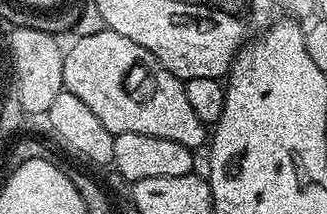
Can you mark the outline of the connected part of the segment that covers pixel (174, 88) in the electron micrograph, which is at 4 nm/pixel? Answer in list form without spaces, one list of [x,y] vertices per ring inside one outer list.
[[[106,27],[97,35],[77,37],[74,45],[64,50],[63,89],[64,92],[83,99],[83,103],[99,115],[99,123],[114,135],[134,133],[135,135],[155,135],[159,139],[175,139],[183,147],[197,151],[207,141],[207,126],[191,108],[187,100],[185,82],[167,71],[147,51],[131,43]]]

